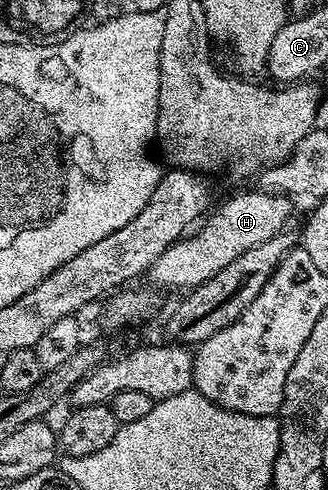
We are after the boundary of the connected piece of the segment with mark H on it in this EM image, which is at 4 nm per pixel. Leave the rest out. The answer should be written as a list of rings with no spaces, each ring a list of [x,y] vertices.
[[[257,192],[238,193],[235,197],[228,198],[220,209],[215,208],[197,226],[198,233],[191,232],[183,236],[181,241],[175,241],[172,247],[168,247],[168,251],[164,251],[160,259],[156,259],[154,266],[148,270],[148,277],[158,285],[171,285],[174,289],[189,291],[212,279],[216,271],[224,271],[224,267],[228,267],[232,259],[240,259],[244,251],[252,251],[252,247],[283,232],[287,228],[286,220],[289,219],[295,202],[284,193]]]

